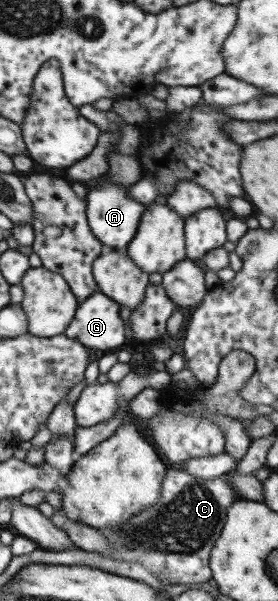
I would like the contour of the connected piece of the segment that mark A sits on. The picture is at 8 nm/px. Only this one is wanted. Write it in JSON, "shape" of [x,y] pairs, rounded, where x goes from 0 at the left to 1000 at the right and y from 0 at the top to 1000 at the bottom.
{"shape":[[[374,304],[306,319],[306,358],[324,386],[371,406],[374,414],[457,419],[460,404],[478,398],[522,341],[464,328],[464,309],[424,304]]]}

